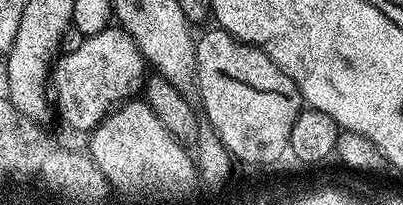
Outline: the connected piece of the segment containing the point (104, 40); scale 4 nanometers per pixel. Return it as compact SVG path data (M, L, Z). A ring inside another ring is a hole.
M108 27L97 35L84 37L77 51L63 53L54 62L53 97L58 114L60 111L71 129L94 129L112 109L134 98L138 94L135 92L144 88L143 69L143 52L122 27Z

